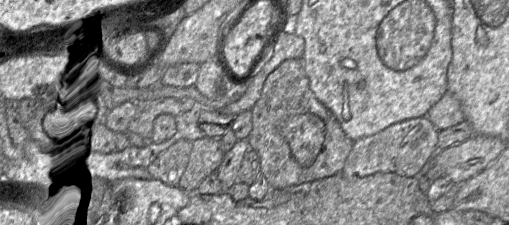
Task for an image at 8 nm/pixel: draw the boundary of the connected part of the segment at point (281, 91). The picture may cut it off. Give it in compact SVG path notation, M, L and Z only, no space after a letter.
M302 59L285 60L267 77L251 115L252 130L246 140L257 153L261 174L272 190L342 173L354 141L346 135L335 115L314 96Z

